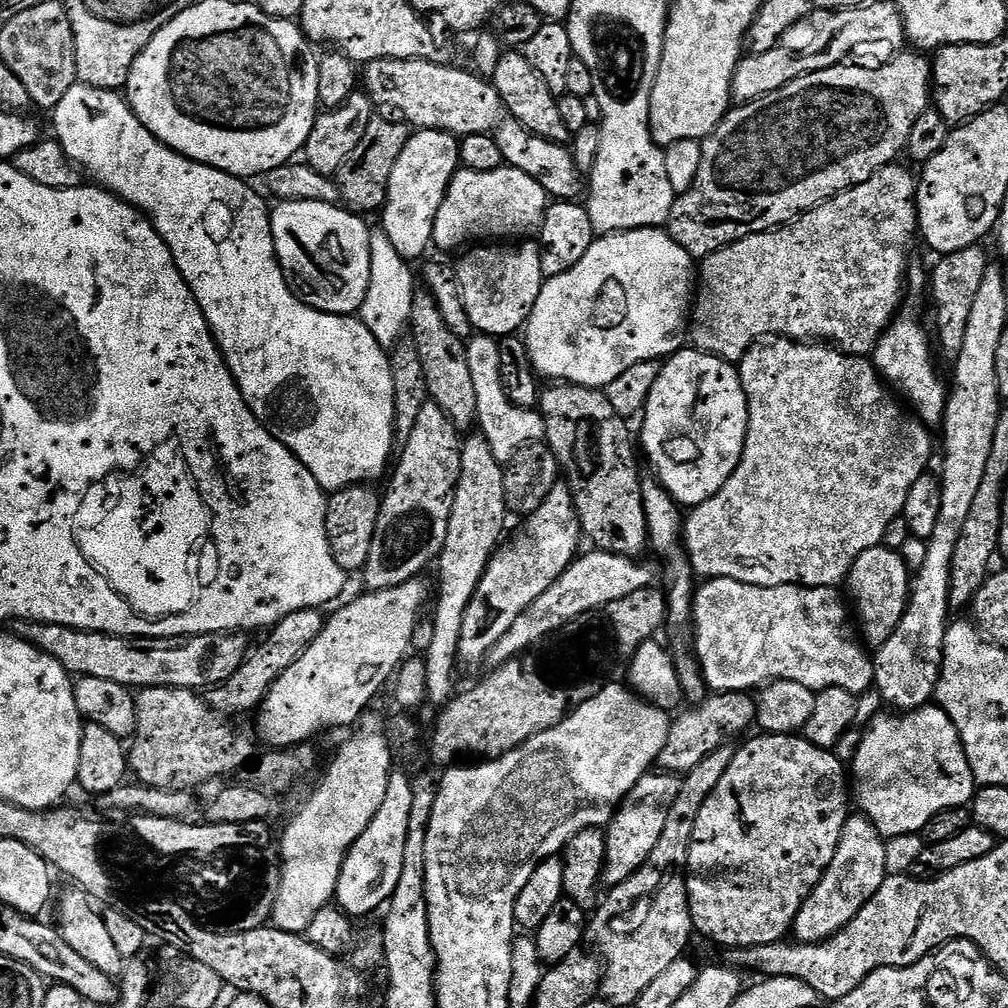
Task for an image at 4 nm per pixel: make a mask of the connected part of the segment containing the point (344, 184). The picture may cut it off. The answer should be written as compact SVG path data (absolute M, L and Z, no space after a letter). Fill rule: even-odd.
M374 118L362 134L362 142L351 152L350 158L342 162L338 173L340 198L343 207L357 214L379 213L387 200L387 187L390 185L390 174L410 135L409 125L399 119L380 120Z

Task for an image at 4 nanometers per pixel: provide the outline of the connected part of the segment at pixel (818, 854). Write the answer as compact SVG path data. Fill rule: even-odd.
M759 734L753 740L748 740L739 749L735 749L730 766L726 774L722 774L722 782L714 786L710 798L702 806L698 814L698 822L694 822L694 834L692 845L688 855L688 905L692 911L692 927L697 933L704 936L713 936L724 950L734 948L749 948L750 946L762 946L770 942L781 942L784 936L793 931L798 910L806 902L806 898L816 888L816 883L824 876L824 871L830 866L834 858L834 850L838 850L838 842L842 838L842 826L850 815L850 788L846 783L846 768L840 765L840 760L835 751L819 748L805 740L803 735L789 734L778 736L775 734Z

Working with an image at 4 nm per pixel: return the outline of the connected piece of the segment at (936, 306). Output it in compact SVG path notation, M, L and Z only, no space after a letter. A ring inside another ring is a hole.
M977 246L949 252L941 255L936 269L930 272L930 297L932 296L932 316L936 319L934 336L940 339L938 352L955 362L962 350L962 341L966 338L966 322L970 322L970 309L974 307L974 298L978 295L978 286L982 286L982 278L990 266L988 256L983 247Z

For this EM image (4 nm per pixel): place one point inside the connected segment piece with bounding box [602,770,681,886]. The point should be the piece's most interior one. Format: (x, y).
(638, 823)

